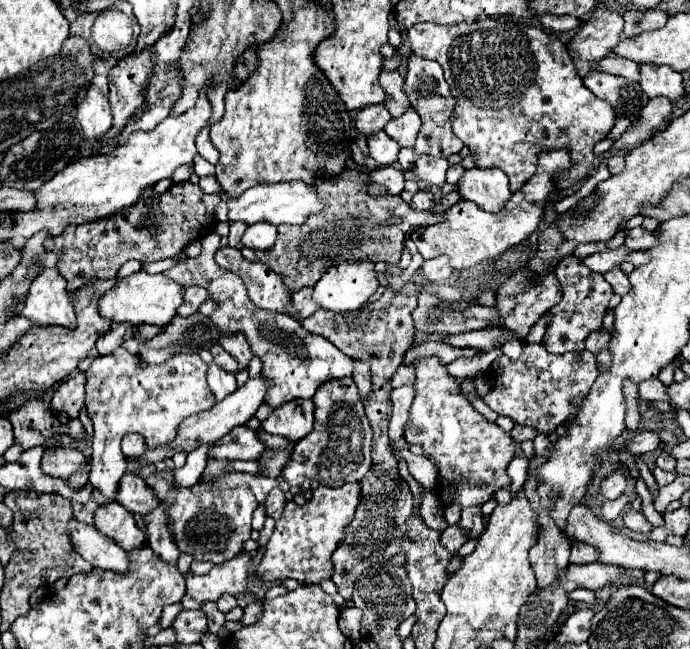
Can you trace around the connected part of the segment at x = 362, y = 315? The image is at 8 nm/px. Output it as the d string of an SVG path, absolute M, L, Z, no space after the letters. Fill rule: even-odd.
M388 288L388 290L384 290L384 294L380 296L378 302L366 304L366 310L334 314L330 310L318 308L312 316L308 316L304 320L298 320L308 332L324 336L326 340L336 344L336 348L340 352L344 352L348 356L354 356L358 360L364 360L370 366L372 390L364 400L364 412L366 412L366 416L370 420L370 426L374 430L372 468L370 468L370 472L374 472L376 476L388 476L398 486L400 486L402 478L398 474L398 464L396 464L396 458L392 456L392 450L388 446L388 434L386 434L390 414L392 414L392 402L390 402L392 386L390 386L390 380L392 380L392 374L396 372L396 368L402 364L402 358L404 358L406 350L414 342L410 312L416 308L416 304L418 304L416 294L408 296L408 294L400 294L392 288Z

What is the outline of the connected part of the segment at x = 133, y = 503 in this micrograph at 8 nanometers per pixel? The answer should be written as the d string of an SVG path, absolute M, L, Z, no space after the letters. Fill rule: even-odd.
M124 474L118 488L118 502L128 508L132 514L148 514L160 502L154 496L152 488L140 474Z

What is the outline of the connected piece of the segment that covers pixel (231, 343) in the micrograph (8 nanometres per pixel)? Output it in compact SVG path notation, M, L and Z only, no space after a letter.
M228 336L228 340L220 340L220 344L226 348L226 352L230 356L236 356L238 370L244 370L248 366L248 362L252 360L252 354L250 354L250 348L248 348L244 336Z

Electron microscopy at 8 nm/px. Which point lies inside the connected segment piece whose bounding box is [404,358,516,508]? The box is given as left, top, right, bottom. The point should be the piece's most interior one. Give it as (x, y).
(471, 454)

